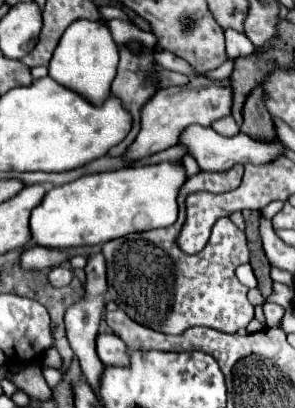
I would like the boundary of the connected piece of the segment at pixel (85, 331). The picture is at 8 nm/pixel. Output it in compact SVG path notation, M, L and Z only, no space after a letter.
M100 253L90 255L90 261L88 261L88 265L86 265L84 271L86 271L84 297L66 309L64 323L66 323L66 337L68 337L70 347L74 349L76 357L80 359L82 373L88 379L90 387L96 391L98 389L98 377L102 375L102 369L104 369L102 361L96 355L96 347L94 347L94 339L98 335L100 321L102 321L102 317L106 313L106 297L104 297L106 295L106 267L104 267L104 257Z

